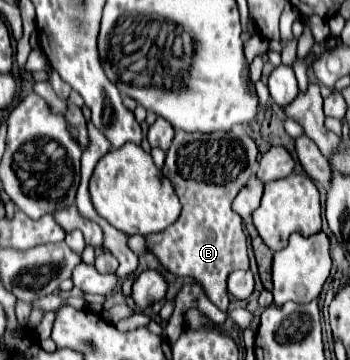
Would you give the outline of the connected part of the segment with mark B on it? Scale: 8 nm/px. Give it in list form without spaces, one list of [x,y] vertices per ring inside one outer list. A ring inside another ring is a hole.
[[[178,131],[162,167],[162,173],[172,181],[182,203],[182,215],[162,233],[148,235],[150,251],[170,273],[198,281],[206,297],[223,312],[227,312],[230,305],[226,275],[236,269],[248,269],[248,241],[242,219],[232,211],[232,199],[252,175],[256,155],[258,149],[254,141],[240,131],[206,135]]]

